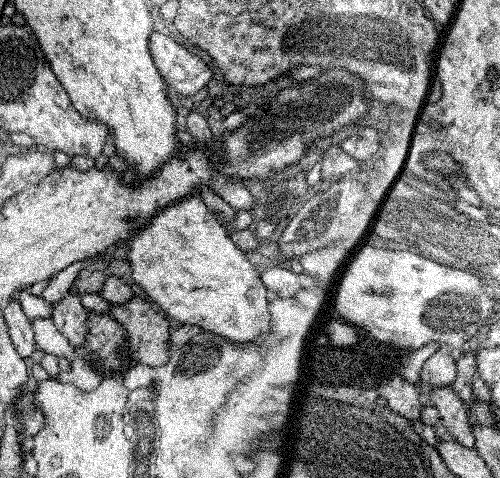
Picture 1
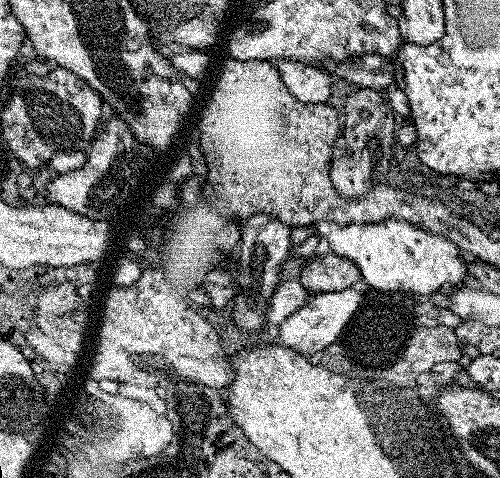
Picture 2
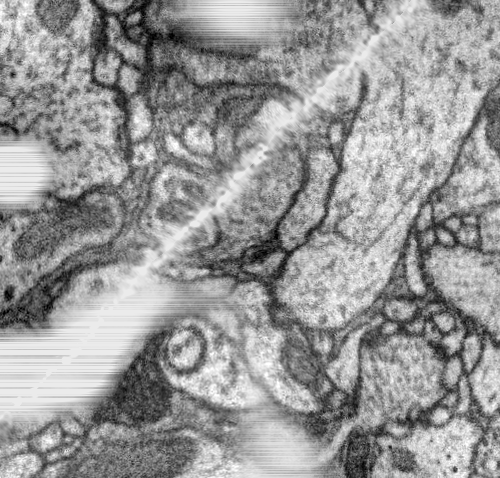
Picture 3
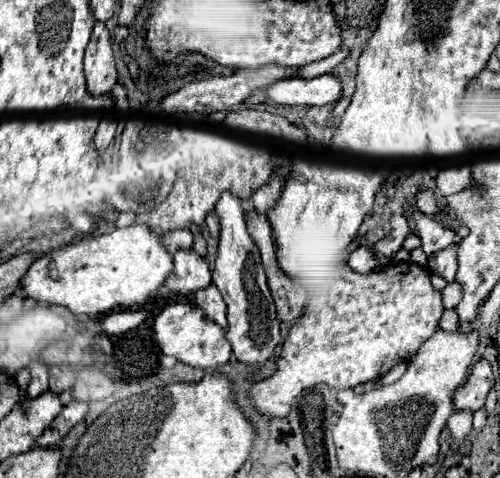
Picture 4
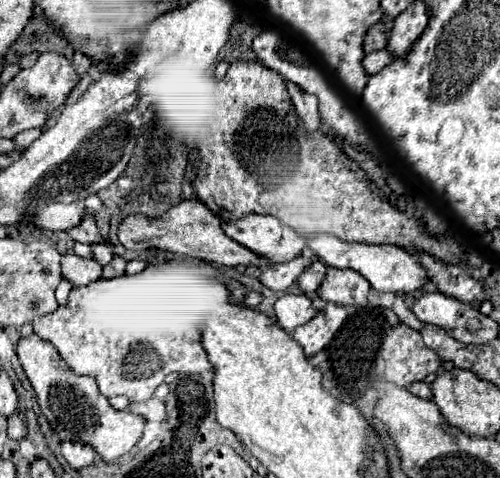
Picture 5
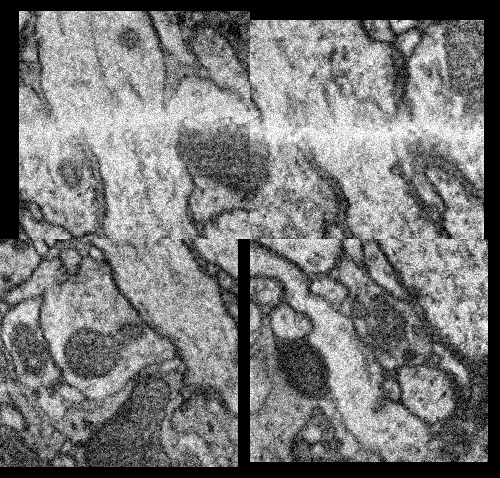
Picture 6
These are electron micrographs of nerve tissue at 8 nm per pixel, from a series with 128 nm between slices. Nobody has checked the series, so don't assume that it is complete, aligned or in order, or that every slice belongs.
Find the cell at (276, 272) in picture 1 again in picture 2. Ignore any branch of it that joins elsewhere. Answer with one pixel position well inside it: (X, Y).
(331, 274)

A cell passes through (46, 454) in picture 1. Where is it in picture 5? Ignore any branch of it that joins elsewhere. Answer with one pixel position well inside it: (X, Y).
(72, 404)

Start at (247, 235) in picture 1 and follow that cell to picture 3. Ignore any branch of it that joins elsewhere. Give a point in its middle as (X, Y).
(266, 266)

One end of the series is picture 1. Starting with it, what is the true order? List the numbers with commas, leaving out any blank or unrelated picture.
1, 3, 4, 2, 5, 6

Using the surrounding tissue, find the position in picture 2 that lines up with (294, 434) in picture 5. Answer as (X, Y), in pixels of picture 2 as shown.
(306, 424)

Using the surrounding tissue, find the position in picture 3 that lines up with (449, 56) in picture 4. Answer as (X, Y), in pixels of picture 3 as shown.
(465, 68)

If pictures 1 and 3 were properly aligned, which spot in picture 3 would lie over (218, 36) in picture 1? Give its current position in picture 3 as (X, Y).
(330, 49)

